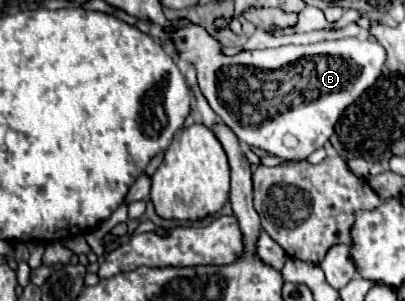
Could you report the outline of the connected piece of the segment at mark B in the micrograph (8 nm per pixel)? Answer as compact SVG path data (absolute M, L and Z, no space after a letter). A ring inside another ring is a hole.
M177 19L171 29L163 29L171 37L177 57L195 67L199 89L211 109L227 127L231 127L239 141L287 161L305 161L315 149L325 145L333 135L343 109L377 81L387 59L387 53L379 43L355 37L225 55L221 51L221 41L189 19ZM283 67L287 67L287 85L283 81L275 85L271 75L271 89L265 93L265 71ZM231 79L233 85L239 87L231 87Z

